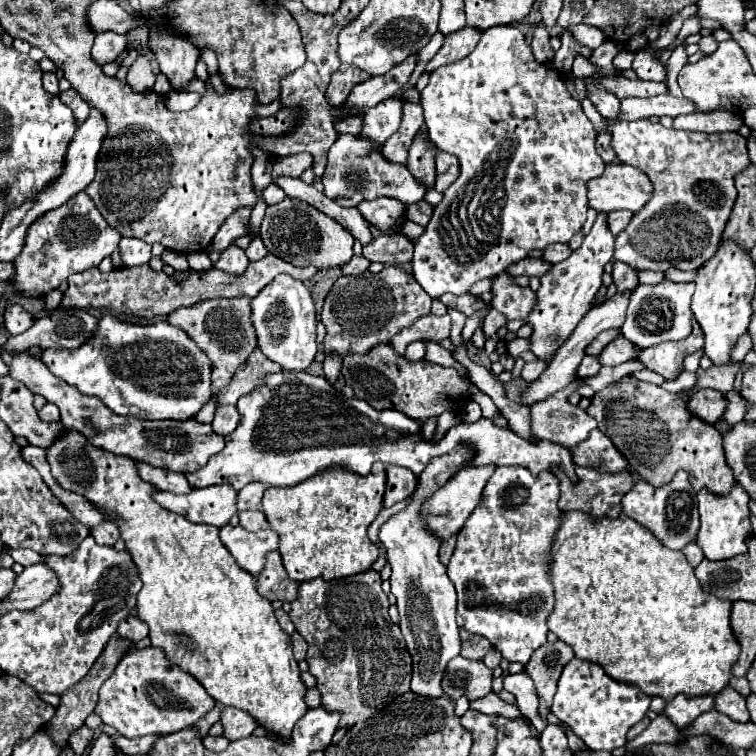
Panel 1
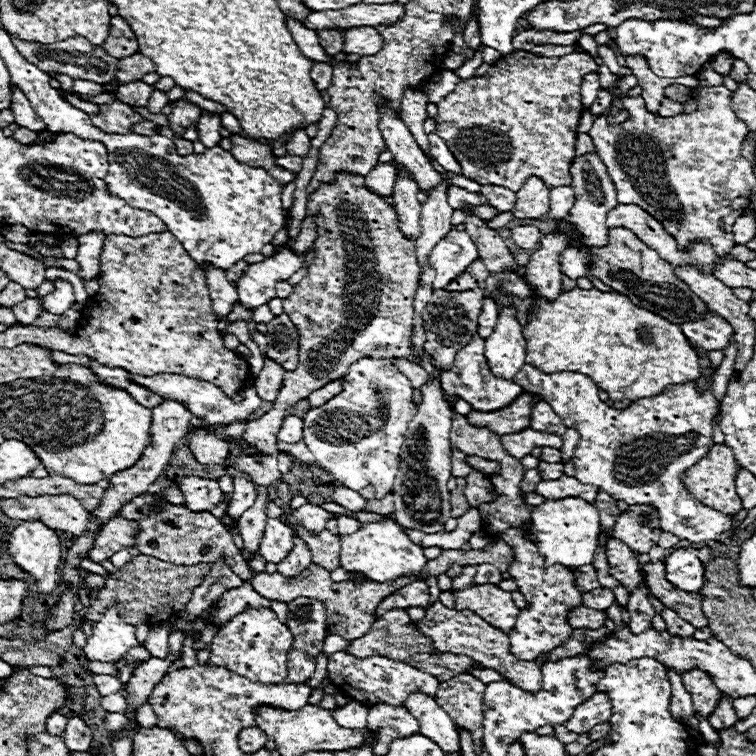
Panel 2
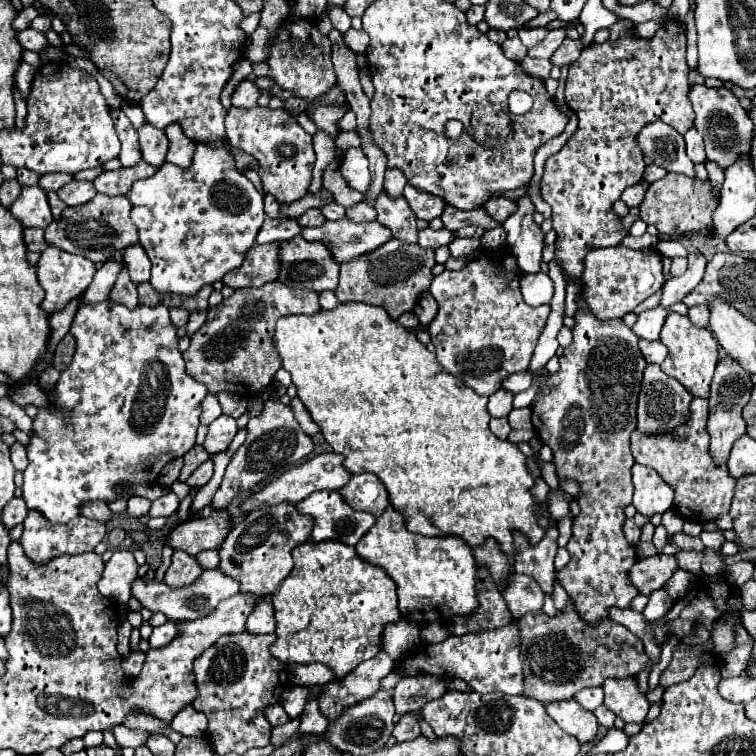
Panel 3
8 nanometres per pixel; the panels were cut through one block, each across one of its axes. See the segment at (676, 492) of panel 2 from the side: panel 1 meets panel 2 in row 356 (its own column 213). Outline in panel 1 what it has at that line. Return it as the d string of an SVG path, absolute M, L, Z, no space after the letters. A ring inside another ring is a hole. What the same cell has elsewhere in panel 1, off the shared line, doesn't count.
M150 646L144 650L134 648L120 660L114 674L100 688L96 712L104 724L114 726L118 734L126 738L146 734L166 736L194 726L214 704L214 698L202 690L202 684L198 684L192 674L172 664L164 650Z

